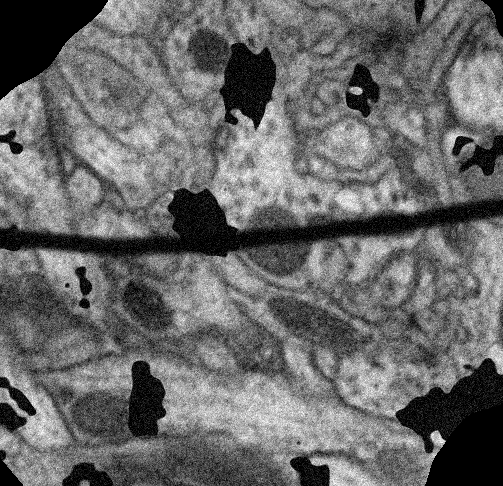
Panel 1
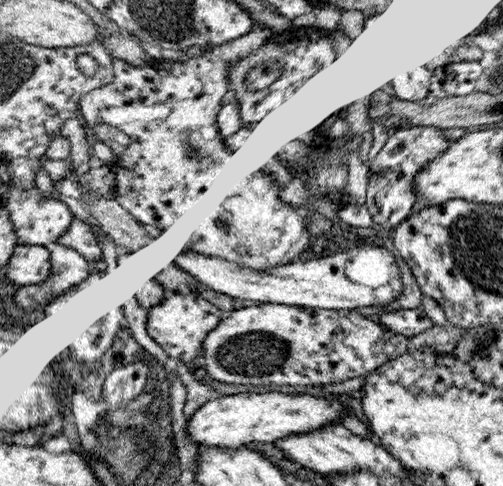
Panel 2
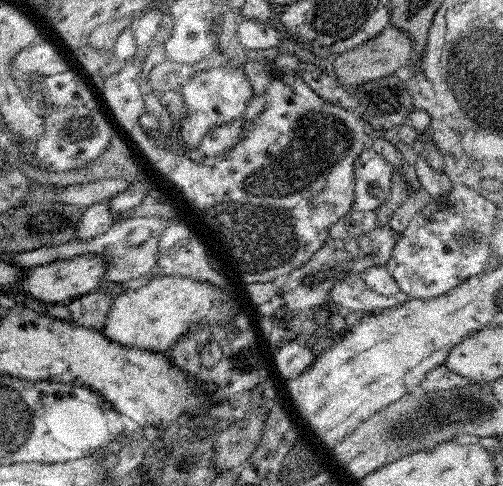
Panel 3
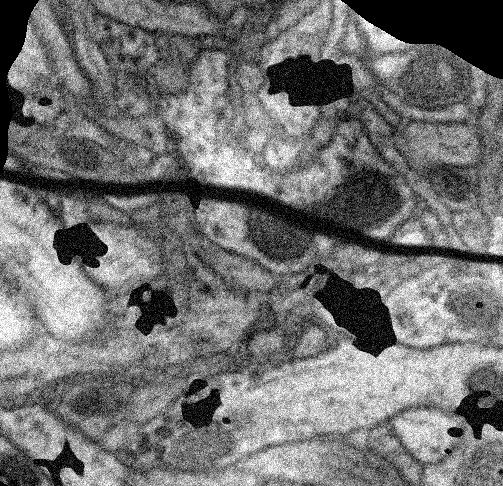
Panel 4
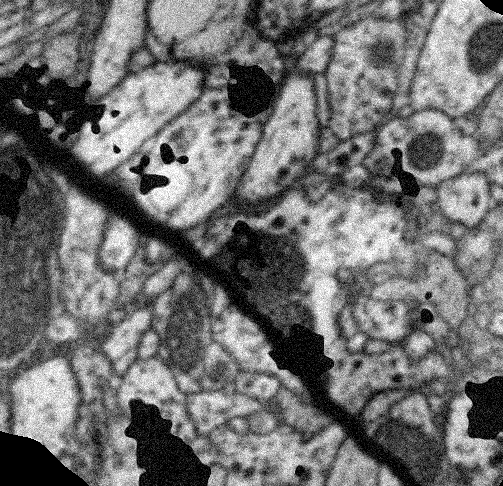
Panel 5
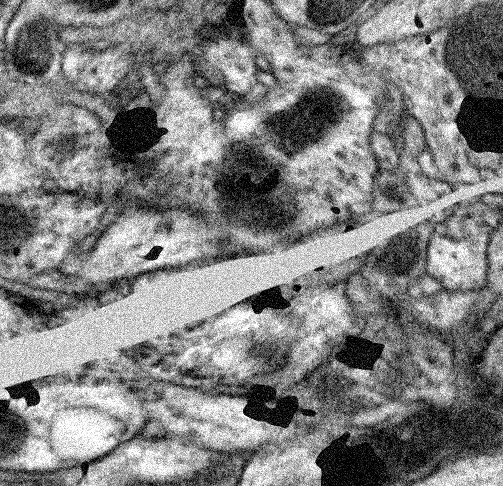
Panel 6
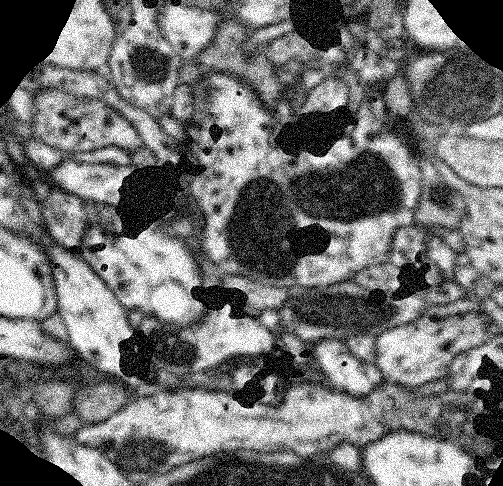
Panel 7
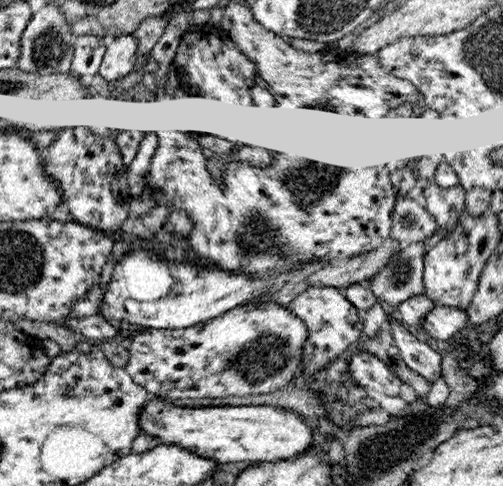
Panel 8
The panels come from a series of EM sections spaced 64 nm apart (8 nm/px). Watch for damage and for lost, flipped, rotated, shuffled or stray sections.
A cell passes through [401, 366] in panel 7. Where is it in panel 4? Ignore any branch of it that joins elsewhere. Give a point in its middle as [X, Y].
[462, 296]

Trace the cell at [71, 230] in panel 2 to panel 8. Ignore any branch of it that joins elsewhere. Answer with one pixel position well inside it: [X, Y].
[403, 276]

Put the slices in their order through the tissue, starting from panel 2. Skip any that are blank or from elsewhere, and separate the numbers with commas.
2, 8, 6, 5, 7, 1, 3, 4

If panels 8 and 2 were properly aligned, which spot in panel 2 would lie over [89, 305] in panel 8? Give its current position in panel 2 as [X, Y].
[425, 298]

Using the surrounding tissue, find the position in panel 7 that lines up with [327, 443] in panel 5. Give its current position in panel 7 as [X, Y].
[465, 191]

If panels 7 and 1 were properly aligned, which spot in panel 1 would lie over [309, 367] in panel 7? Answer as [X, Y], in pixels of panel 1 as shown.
[275, 365]

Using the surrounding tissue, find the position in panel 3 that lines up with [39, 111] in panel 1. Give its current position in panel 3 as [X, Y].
[1, 301]

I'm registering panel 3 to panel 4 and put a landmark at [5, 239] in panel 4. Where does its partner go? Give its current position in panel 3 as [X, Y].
[36, 364]

